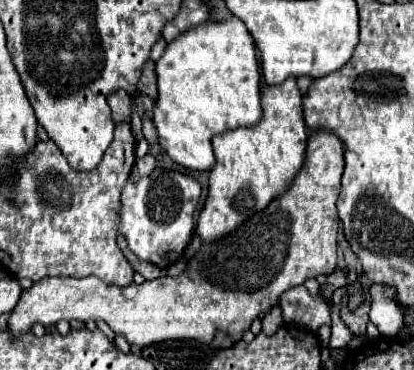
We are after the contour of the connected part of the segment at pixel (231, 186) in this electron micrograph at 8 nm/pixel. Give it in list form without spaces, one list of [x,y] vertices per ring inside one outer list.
[[[285,80],[285,84],[277,84],[277,88],[263,86],[261,108],[263,116],[255,126],[229,130],[213,136],[211,140],[215,164],[209,172],[209,192],[195,228],[203,242],[219,240],[241,226],[253,212],[263,210],[271,200],[289,188],[293,176],[301,168],[307,128],[303,122],[301,92],[297,82]]]

